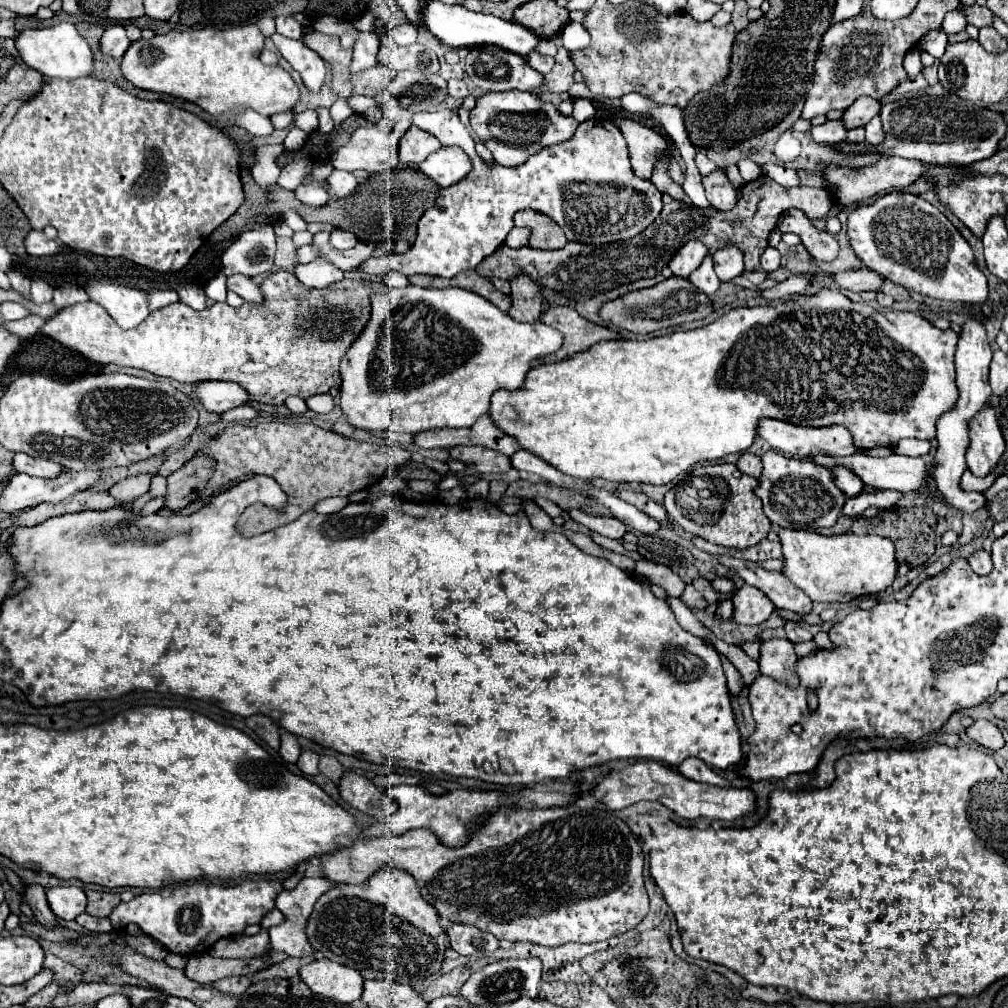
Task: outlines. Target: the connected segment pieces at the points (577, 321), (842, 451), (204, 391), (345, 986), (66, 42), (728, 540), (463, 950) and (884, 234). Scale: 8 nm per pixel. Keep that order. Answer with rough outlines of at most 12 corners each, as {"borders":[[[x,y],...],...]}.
{"borders":[[[548,307],[540,323],[558,329],[562,347],[546,361],[564,361],[616,331],[586,321],[572,307]],[[762,419],[758,435],[792,457],[846,457],[846,427],[798,427]],[[230,381],[192,385],[192,399],[210,413],[248,401]],[[316,959],[300,979],[316,995],[348,1005],[362,995],[362,975]],[[72,23],[16,37],[24,63],[70,81],[94,69]],[[696,467],[666,493],[684,531],[746,549],[772,523],[758,479]],[[452,923],[450,947],[464,957],[486,957],[500,947],[478,927]],[[906,191],[848,215],[868,269],[944,301],[986,301],[946,215]]]}

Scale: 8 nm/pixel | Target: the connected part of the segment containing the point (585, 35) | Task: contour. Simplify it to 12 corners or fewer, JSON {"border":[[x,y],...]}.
{"border":[[582,23],[562,29],[564,49],[586,49],[590,33]]}

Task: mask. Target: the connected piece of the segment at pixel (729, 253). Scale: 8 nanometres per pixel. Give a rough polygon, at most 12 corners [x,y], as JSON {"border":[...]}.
{"border":[[734,245],[718,249],[714,271],[730,281],[744,271],[742,251]]}

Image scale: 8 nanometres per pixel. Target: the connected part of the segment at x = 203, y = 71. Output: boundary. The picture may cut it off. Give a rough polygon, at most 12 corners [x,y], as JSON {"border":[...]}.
{"border":[[256,25],[130,45],[122,75],[210,115],[292,111],[300,91],[260,61]]}

